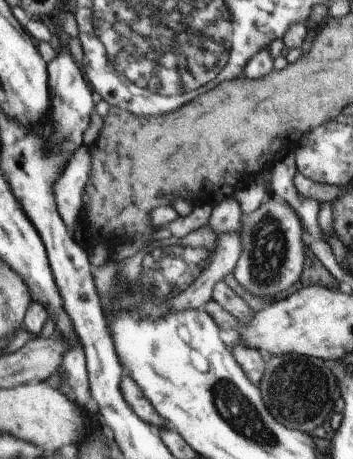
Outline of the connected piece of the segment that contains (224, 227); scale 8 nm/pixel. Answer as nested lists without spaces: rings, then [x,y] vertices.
[[[231,195],[212,208],[206,226],[217,235],[237,233],[240,230],[243,215],[240,205]]]

